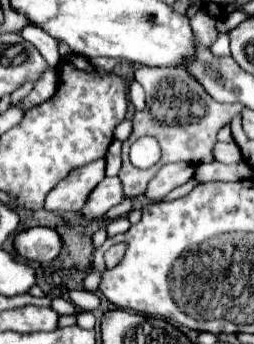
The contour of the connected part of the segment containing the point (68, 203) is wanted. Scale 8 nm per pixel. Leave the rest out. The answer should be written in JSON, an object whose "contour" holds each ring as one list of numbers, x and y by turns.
{"contour":[[105,159,93,161,69,173,45,199,47,211,81,211,89,193,105,177]]}

